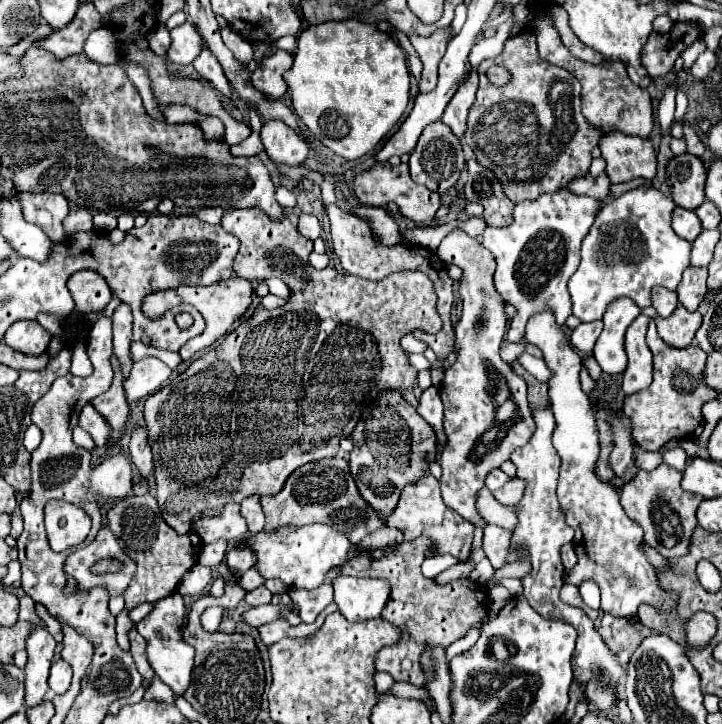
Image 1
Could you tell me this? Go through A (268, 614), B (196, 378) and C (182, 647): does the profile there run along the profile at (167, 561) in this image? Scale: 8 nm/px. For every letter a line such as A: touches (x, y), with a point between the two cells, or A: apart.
A: apart
B: touches (166, 521)
C: touches (164, 597)

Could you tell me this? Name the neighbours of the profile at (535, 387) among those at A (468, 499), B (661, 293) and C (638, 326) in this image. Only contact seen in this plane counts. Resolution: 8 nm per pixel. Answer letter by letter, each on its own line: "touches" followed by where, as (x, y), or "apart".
A: touches (526, 385)
B: apart
C: apart

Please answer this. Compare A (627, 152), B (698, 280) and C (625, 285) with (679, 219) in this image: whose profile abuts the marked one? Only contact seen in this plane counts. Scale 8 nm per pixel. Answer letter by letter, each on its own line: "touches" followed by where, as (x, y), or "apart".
A: apart
B: apart
C: touches (674, 230)

